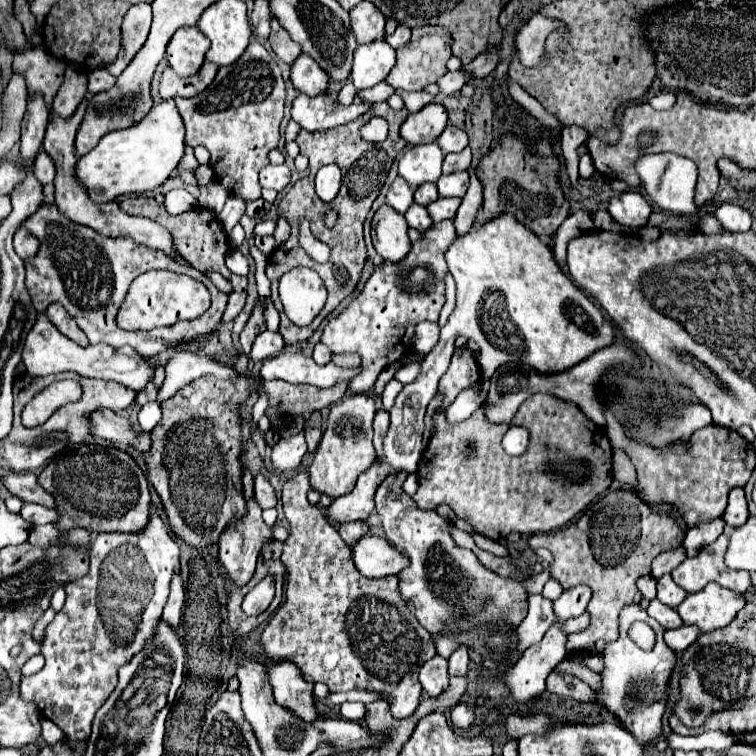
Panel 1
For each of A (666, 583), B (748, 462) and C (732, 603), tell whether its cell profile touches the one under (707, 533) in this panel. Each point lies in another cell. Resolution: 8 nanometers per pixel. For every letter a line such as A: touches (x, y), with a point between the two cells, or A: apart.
A: apart
B: touches (703, 523)
C: apart

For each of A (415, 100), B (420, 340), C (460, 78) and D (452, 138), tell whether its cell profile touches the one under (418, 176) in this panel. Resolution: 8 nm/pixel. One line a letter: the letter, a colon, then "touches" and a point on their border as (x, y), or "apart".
A: apart
B: apart
C: apart
D: touches (440, 147)

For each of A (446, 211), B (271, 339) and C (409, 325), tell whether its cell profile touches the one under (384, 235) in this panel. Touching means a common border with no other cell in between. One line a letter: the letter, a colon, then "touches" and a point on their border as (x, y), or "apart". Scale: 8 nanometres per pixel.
A: apart
B: apart
C: touches (400, 260)

